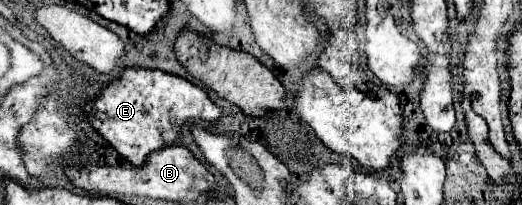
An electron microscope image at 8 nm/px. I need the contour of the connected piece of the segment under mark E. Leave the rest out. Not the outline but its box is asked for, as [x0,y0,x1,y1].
[86,67,222,167]

